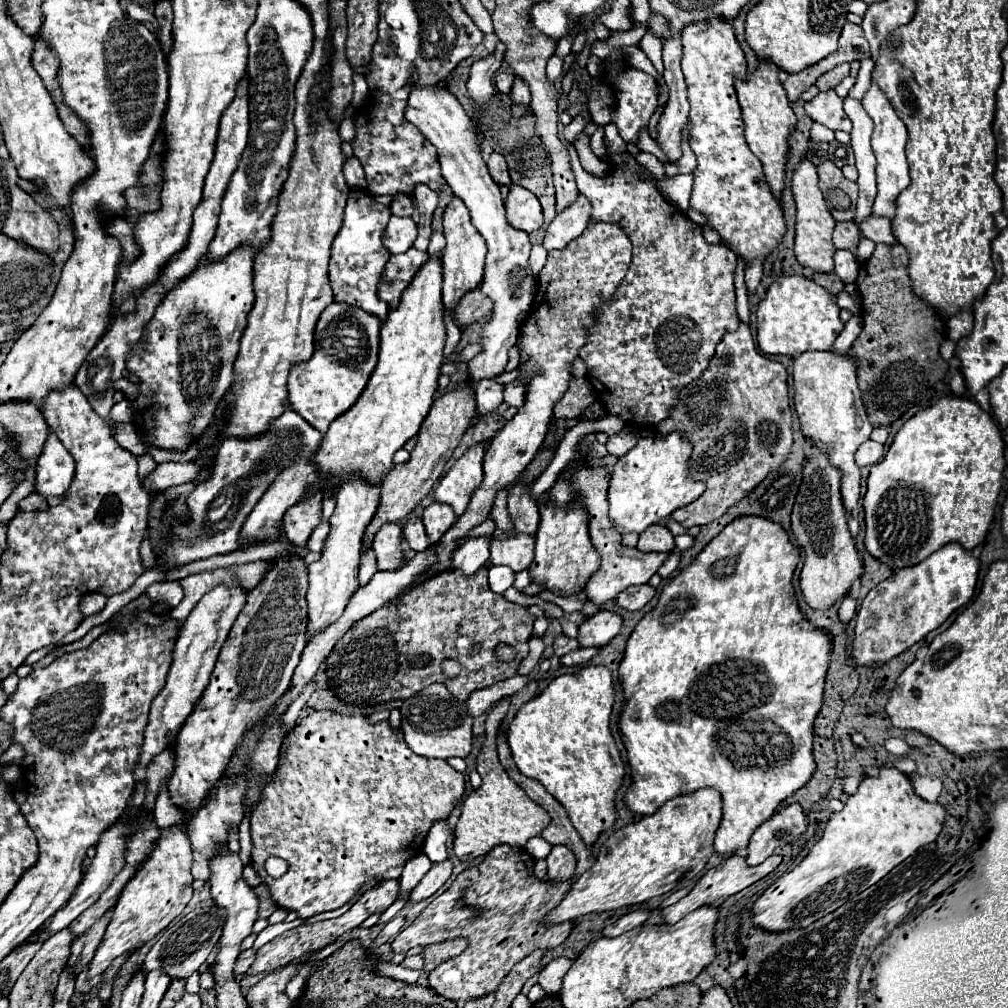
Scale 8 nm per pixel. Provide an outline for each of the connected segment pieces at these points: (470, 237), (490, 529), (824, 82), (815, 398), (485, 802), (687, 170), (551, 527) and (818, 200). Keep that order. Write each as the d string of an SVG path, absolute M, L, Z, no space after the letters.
M453 198L449 208L443 216L443 234L447 240L447 246L443 250L443 304L453 316L453 308L461 302L461 298L475 290L483 280L483 264L487 254L487 244L483 236L477 232L477 228L469 220L469 210L459 198Z
M487 518L483 524L479 524L477 528L473 528L471 532L469 532L469 536L465 536L463 540L461 540L461 544L465 542L465 540L469 540L469 538L479 538L479 536L491 536L495 532L495 522L491 520L491 518Z
M839 64L837 68L833 68L831 72L825 72L825 74L817 80L817 88L819 88L819 90L833 90L847 74L849 74L849 64Z
M803 352L793 364L795 380L795 410L799 416L801 432L821 452L829 456L829 462L841 470L841 500L849 532L859 532L859 466L855 464L857 448L869 440L873 426L865 414L861 402L861 390L855 378L855 360L849 356L837 356L833 352Z
M495 736L485 738L485 746L477 760L477 772L483 778L483 784L479 790L471 792L463 800L461 816L455 826L455 856L459 860L471 862L479 856L485 856L489 850L493 850L499 844L509 844L523 848L529 838L539 836L543 828L551 822L551 816L535 804L501 768L501 764L489 764L499 762L497 748L495 748Z
M683 144L683 156L675 162L675 166L679 168L681 174L691 174L691 170L697 166L695 158L691 158L691 148L687 144Z
M545 494L537 498L539 506L539 528L535 532L535 560L531 564L531 576L533 582L541 582L547 586L549 592L555 592L557 596L577 594L585 582L591 578L591 574L599 568L599 552L593 548L593 542L589 540L589 516L585 512L585 504L573 506L573 508L553 508L553 504L545 504Z
M805 158L793 174L793 194L797 202L797 236L795 236L795 256L801 266L811 268L813 272L833 272L833 252L837 250L831 242L835 220L825 206L823 194L817 186L817 170Z

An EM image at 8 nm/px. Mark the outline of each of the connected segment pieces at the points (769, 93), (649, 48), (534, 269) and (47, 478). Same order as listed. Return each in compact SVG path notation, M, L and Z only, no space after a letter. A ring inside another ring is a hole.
M765 60L759 62L759 68L747 76L747 80L737 80L735 90L739 96L739 104L743 110L745 120L745 138L753 154L761 160L765 178L769 182L769 188L777 200L781 200L783 188L785 188L785 164L789 156L789 140L793 130L797 128L797 116L793 114L787 92L783 84L779 82L779 68L775 64L769 64Z
M649 30L649 32L646 32L645 36L641 39L639 46L650 59L658 73L662 75L664 66L662 61L662 44L659 38Z
M535 244L529 256L529 268L531 268L533 282L537 282L537 274L541 272L541 266L545 266L545 260L547 260L547 250L541 244Z
M49 432L47 442L43 446L43 452L37 462L37 484L35 492L49 498L53 494L63 496L73 480L75 474L75 460L67 452L67 448L61 444L61 440Z

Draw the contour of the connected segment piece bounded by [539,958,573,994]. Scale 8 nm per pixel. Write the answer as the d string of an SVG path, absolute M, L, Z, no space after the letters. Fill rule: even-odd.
M557 958L553 960L547 968L541 970L541 976L539 976L539 984L549 992L549 994L557 994L559 988L561 988L561 980L563 976L567 974L567 970L571 968L571 960L567 958Z

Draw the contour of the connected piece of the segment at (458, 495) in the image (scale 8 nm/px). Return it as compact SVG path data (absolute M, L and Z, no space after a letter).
M487 442L473 444L449 472L439 480L435 488L435 500L453 506L455 514L461 516L471 500L473 490L483 482L483 452Z

